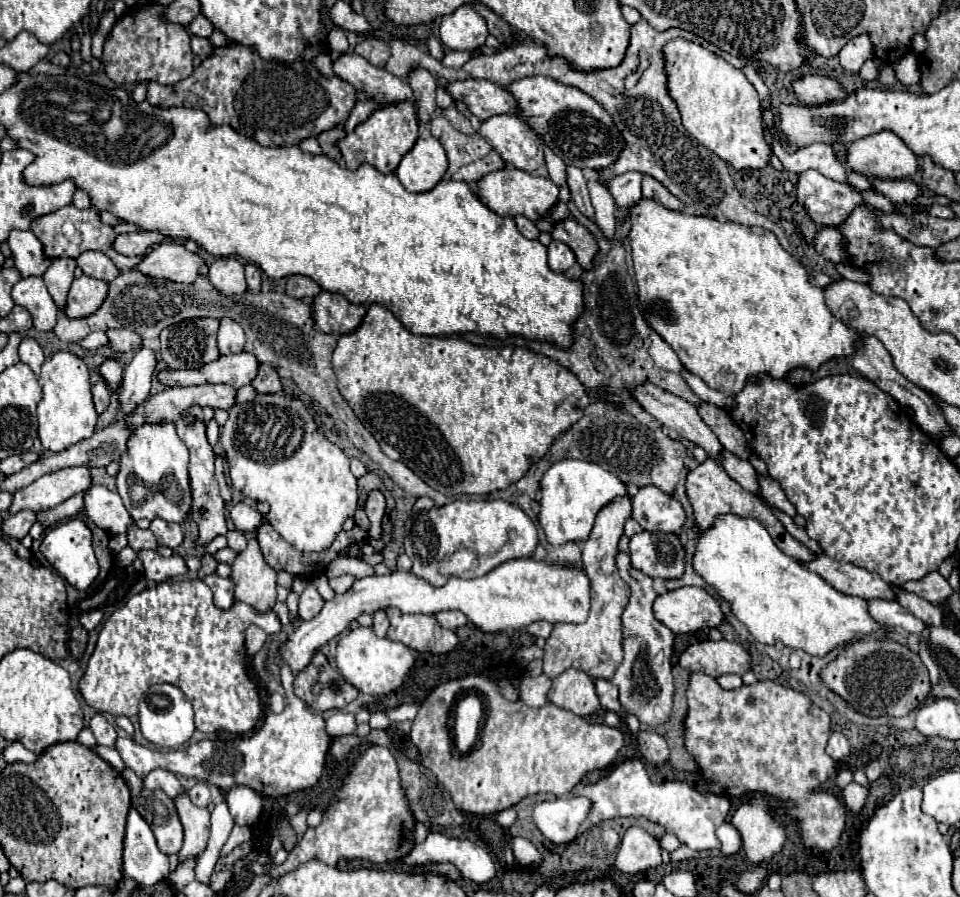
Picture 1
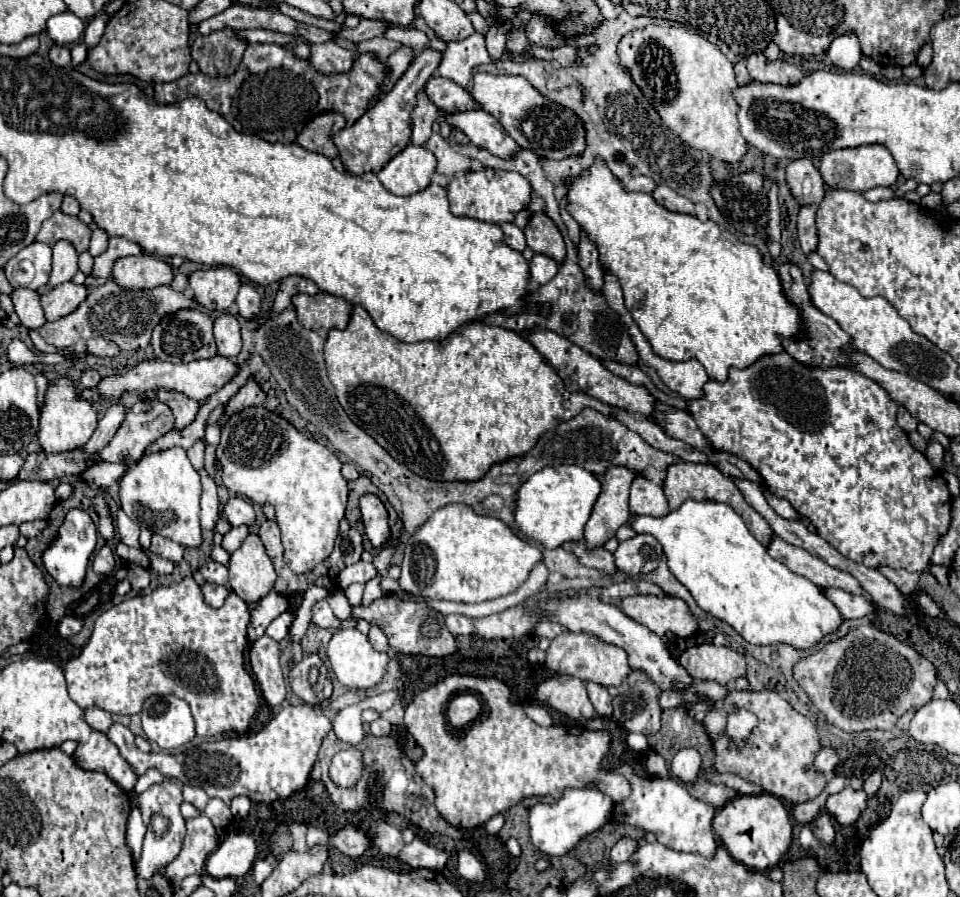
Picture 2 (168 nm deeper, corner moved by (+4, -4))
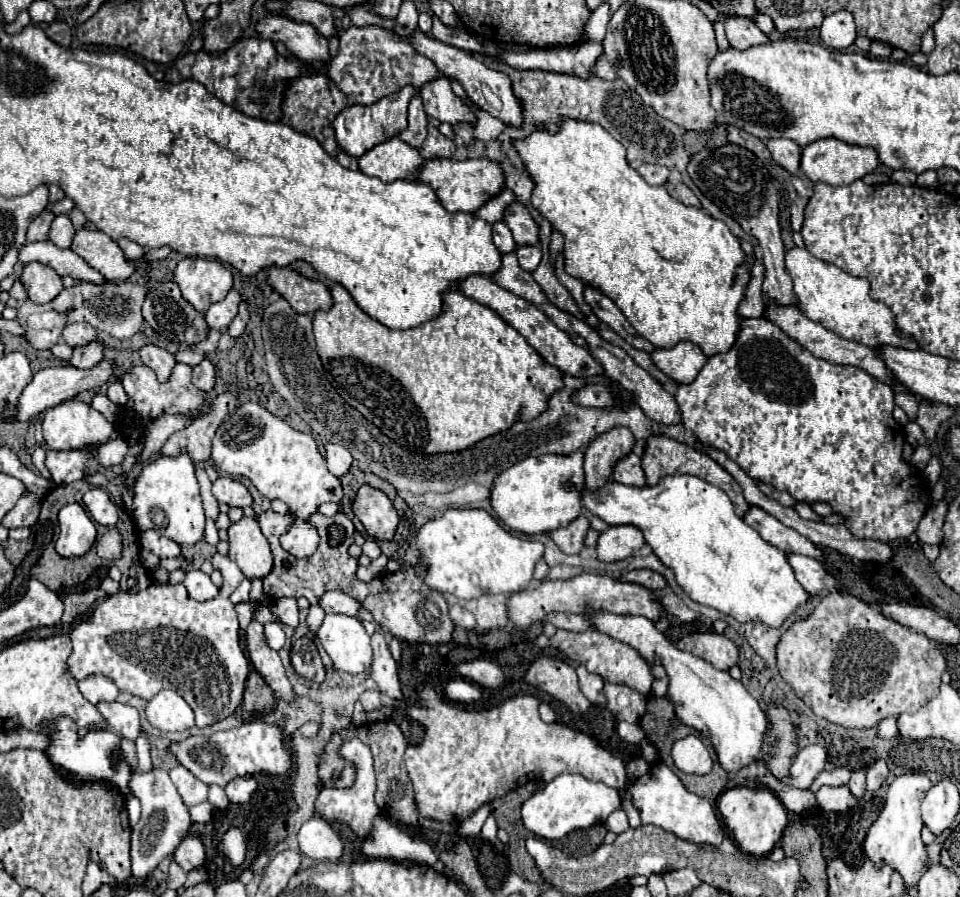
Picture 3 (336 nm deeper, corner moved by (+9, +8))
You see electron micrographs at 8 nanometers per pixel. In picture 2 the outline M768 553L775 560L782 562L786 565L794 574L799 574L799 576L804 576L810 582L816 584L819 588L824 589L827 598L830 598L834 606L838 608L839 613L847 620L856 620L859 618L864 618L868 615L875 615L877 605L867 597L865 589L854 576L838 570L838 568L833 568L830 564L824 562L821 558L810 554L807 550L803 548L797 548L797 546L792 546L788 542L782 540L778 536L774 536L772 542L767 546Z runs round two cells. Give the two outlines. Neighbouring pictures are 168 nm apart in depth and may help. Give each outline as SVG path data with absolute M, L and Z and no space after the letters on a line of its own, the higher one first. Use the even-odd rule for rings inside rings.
M774 536L767 549L772 558L782 562L794 574L804 576L819 588L840 588L840 590L845 590L849 594L866 594L860 582L851 574L833 568L821 558L810 554L803 548L788 544L778 536Z
M825 588L824 593L847 620L862 619L868 615L875 615L877 605L866 594L849 594L849 592L840 590L840 588Z

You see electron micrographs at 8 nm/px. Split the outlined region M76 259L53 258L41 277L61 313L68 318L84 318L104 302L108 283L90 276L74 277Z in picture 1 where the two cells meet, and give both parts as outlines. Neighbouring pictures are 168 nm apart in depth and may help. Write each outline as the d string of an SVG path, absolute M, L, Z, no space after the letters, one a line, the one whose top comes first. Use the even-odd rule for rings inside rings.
M53 258L51 259L50 267L41 277L44 279L46 289L59 310L63 309L66 304L67 294L74 280L74 269L76 267L76 259Z
M80 276L75 278L70 285L66 304L60 310L68 318L84 318L92 314L104 302L107 296L108 283L91 278L90 276Z

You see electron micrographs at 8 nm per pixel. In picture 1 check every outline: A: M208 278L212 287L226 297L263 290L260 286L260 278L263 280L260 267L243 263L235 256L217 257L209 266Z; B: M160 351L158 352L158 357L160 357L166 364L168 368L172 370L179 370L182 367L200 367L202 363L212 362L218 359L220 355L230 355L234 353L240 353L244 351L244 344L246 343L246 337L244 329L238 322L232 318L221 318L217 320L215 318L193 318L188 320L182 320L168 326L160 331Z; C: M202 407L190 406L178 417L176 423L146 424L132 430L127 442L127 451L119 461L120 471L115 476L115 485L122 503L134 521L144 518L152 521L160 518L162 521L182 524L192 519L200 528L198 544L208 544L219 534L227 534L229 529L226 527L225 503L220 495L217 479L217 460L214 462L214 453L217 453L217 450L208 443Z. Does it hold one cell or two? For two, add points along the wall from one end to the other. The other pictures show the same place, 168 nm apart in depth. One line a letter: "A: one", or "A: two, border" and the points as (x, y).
A: two, border (245, 263), (244, 278), (247, 291)
B: two, border (219, 321), (216, 345), (220, 354)
C: two, border (175, 423), (177, 436), (188, 451), (188, 476), (192, 499), (189, 518)

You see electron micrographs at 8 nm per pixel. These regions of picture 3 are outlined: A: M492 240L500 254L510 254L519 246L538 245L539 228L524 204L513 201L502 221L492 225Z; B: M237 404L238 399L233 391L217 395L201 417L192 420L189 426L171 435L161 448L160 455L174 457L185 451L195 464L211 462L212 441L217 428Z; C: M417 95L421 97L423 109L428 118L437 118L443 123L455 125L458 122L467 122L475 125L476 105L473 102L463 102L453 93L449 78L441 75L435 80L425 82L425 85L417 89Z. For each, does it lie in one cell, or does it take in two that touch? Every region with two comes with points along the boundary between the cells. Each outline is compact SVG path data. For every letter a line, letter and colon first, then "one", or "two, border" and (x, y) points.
A: two, border (501, 221), (510, 231), (512, 239), (517, 246)
B: one
C: one

